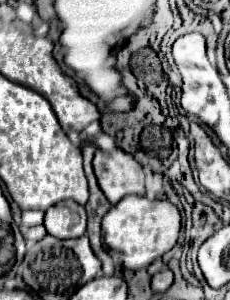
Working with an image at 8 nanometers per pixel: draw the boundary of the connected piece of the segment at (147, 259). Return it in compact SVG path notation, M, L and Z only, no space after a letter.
M129 195L121 199L117 205L113 205L103 217L103 241L105 241L107 253L123 267L133 271L147 269L155 259L163 257L177 243L179 233L181 233L181 215L179 215L179 209L169 201L149 201L147 197Z

